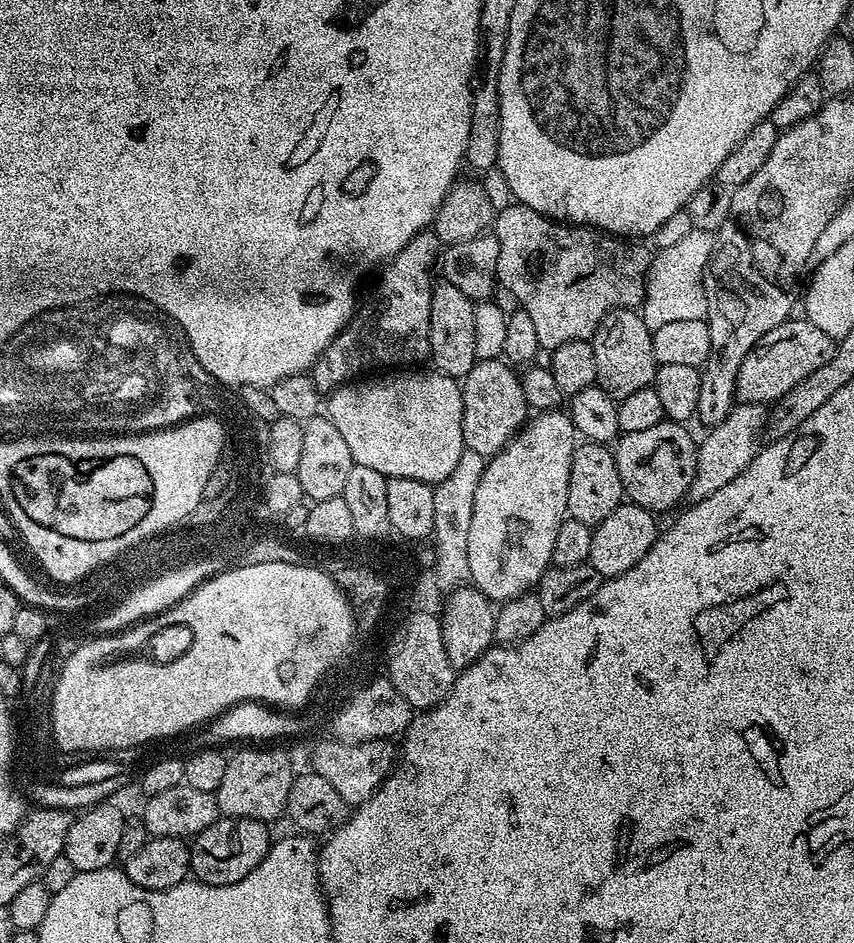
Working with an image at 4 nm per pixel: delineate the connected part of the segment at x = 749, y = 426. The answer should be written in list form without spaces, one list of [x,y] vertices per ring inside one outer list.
[[[737,403],[722,423],[703,433],[704,441],[701,439],[696,449],[696,473],[688,487],[688,504],[697,504],[702,502],[702,498],[710,498],[710,494],[722,490],[726,482],[734,482],[734,478],[738,478],[738,474],[750,466],[768,423],[768,413],[769,409],[762,404]]]

